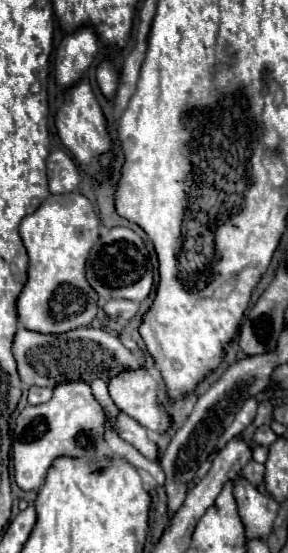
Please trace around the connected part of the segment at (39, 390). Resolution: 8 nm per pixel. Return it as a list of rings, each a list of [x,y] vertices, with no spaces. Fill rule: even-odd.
[[[30,387],[30,391],[28,391],[28,403],[30,405],[46,403],[50,397],[52,397],[52,389],[50,387]]]

